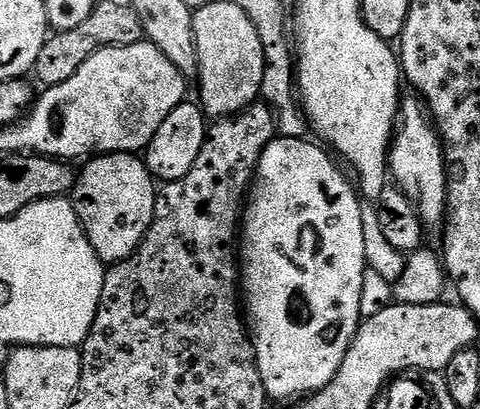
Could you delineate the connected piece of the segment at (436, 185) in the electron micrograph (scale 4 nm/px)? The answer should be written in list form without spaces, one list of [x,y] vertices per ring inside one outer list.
[[[405,96],[399,106],[399,121],[391,140],[388,169],[389,172],[391,169],[399,190],[413,201],[423,222],[439,224],[445,218],[446,211],[446,163],[441,139],[423,102],[417,96],[411,96]]]

